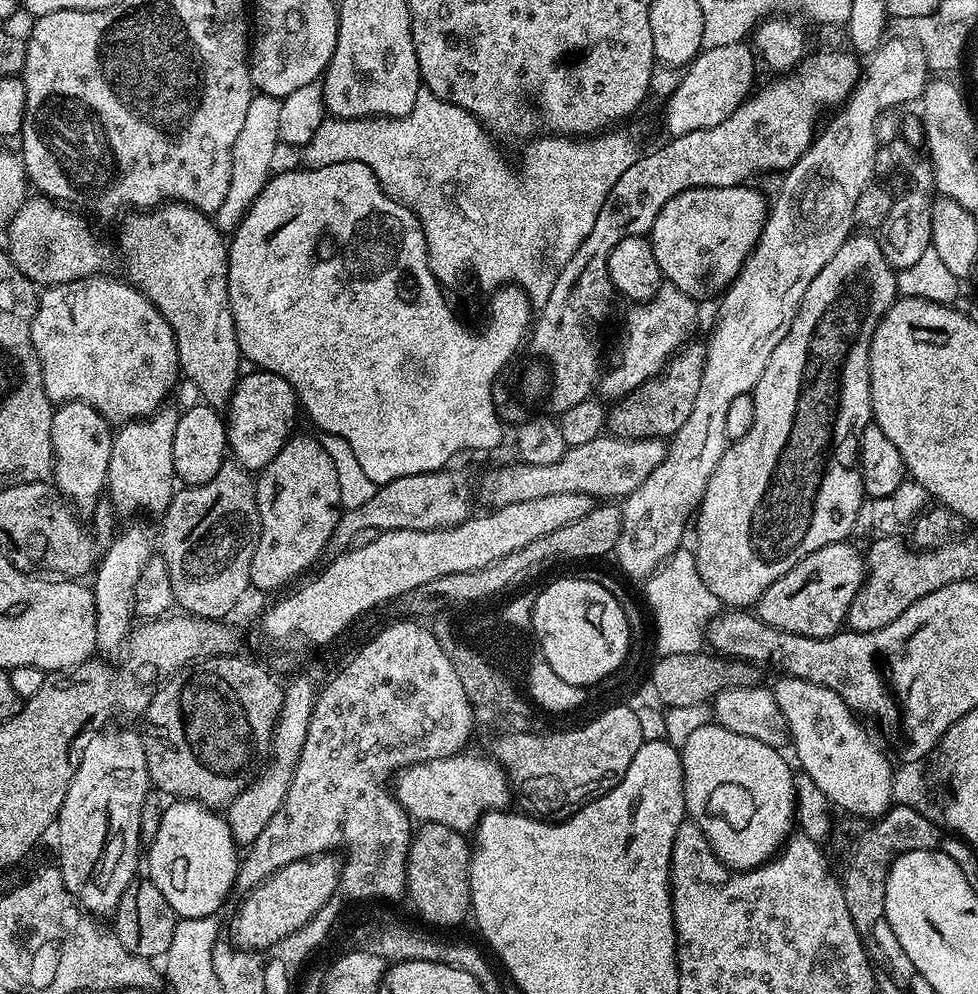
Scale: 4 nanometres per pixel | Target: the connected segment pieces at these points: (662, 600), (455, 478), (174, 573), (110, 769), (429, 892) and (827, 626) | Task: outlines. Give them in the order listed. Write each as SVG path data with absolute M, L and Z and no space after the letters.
M686 546L677 548L645 584L646 600L655 620L657 653L669 656L699 651L705 643L708 625L719 616L722 605L703 582L695 553Z
M424 472L422 475L407 475L394 482L381 485L374 496L362 506L343 509L340 520L334 526L330 541L333 553L339 554L351 545L354 534L366 528L376 531L390 529L428 530L450 528L466 520L471 513L470 488L460 472Z
M228 458L218 474L205 484L184 486L162 513L164 529L158 532L170 586L177 605L189 616L223 621L236 603L250 592L250 562L260 543L260 515L253 473Z
M111 728L97 731L100 733L90 737L88 745L81 752L79 749L78 763L75 765L72 781L66 790L66 798L54 825L54 836L56 832L56 840L60 843L58 867L62 874L62 882L66 882L66 890L71 896L76 897L76 903L85 912L97 918L111 917L120 901L120 892L108 892L108 884L123 885L126 878L137 875L136 867L139 864L141 867L140 815L143 799L150 791L146 750L141 733L131 732L128 728Z
M421 823L415 829L412 845L408 848L408 886L407 899L412 899L416 912L428 924L437 924L440 928L452 928L464 919L469 919L472 911L472 895L470 894L470 874L468 867L472 861L470 844L465 833L450 830L450 826Z
M852 542L822 546L798 562L761 594L755 615L780 632L793 632L810 638L832 636L845 627L850 602L864 585L866 560Z

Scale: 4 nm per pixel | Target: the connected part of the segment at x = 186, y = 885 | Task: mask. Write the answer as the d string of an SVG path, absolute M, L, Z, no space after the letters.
M176 798L166 814L162 814L162 826L158 826L158 834L147 845L147 875L154 886L162 890L162 898L170 902L177 917L196 919L216 916L228 891L236 888L236 871L241 862L236 851L236 839L230 834L227 819L219 811L196 800Z

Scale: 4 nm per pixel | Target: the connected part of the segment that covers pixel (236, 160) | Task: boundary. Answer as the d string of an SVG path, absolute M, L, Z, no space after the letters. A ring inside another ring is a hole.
M253 95L250 110L246 110L246 122L242 122L242 134L232 147L232 177L230 190L226 190L226 198L222 206L214 213L216 227L225 234L236 231L248 208L258 198L258 194L268 185L270 179L270 158L274 146L280 142L279 108L281 101L272 96Z

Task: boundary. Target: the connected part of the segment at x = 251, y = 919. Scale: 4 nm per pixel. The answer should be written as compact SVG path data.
M325 854L290 862L290 866L282 866L274 875L251 889L232 920L231 943L240 950L267 950L293 936L303 924L309 924L340 887L342 864L336 858L335 855Z

